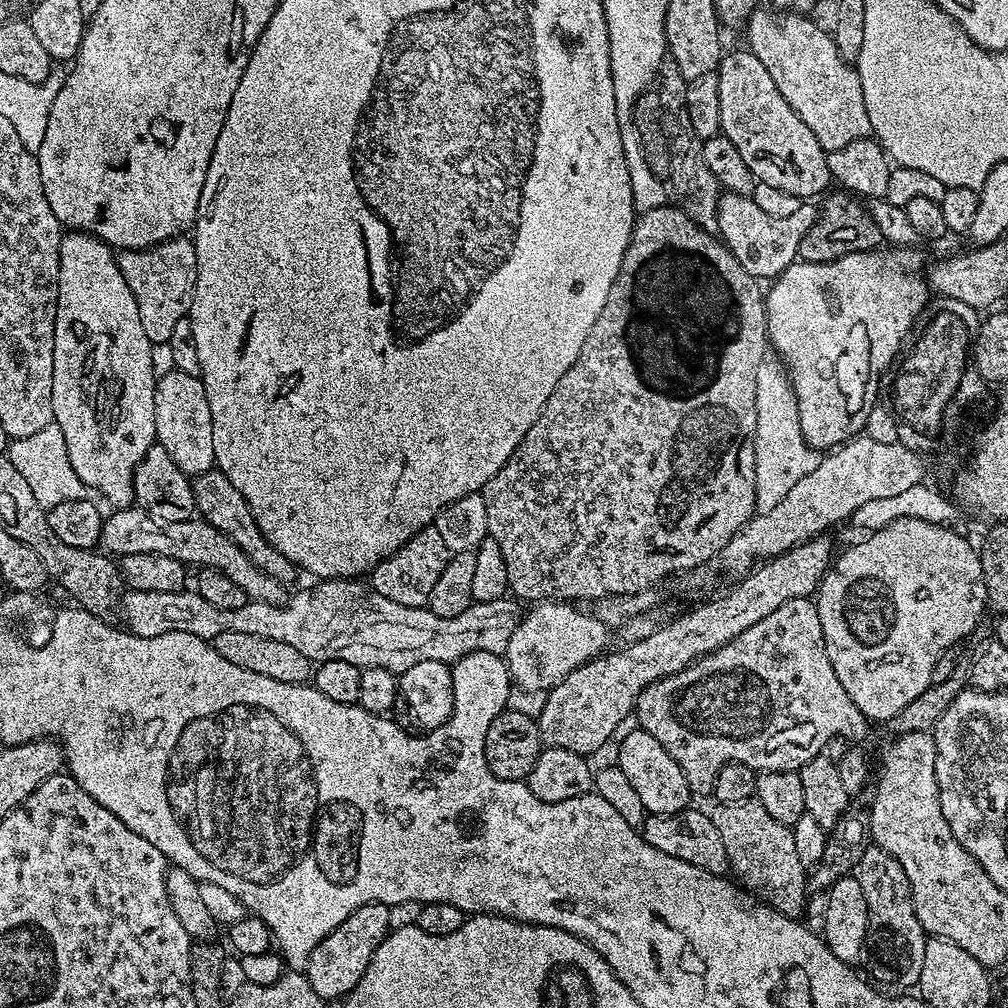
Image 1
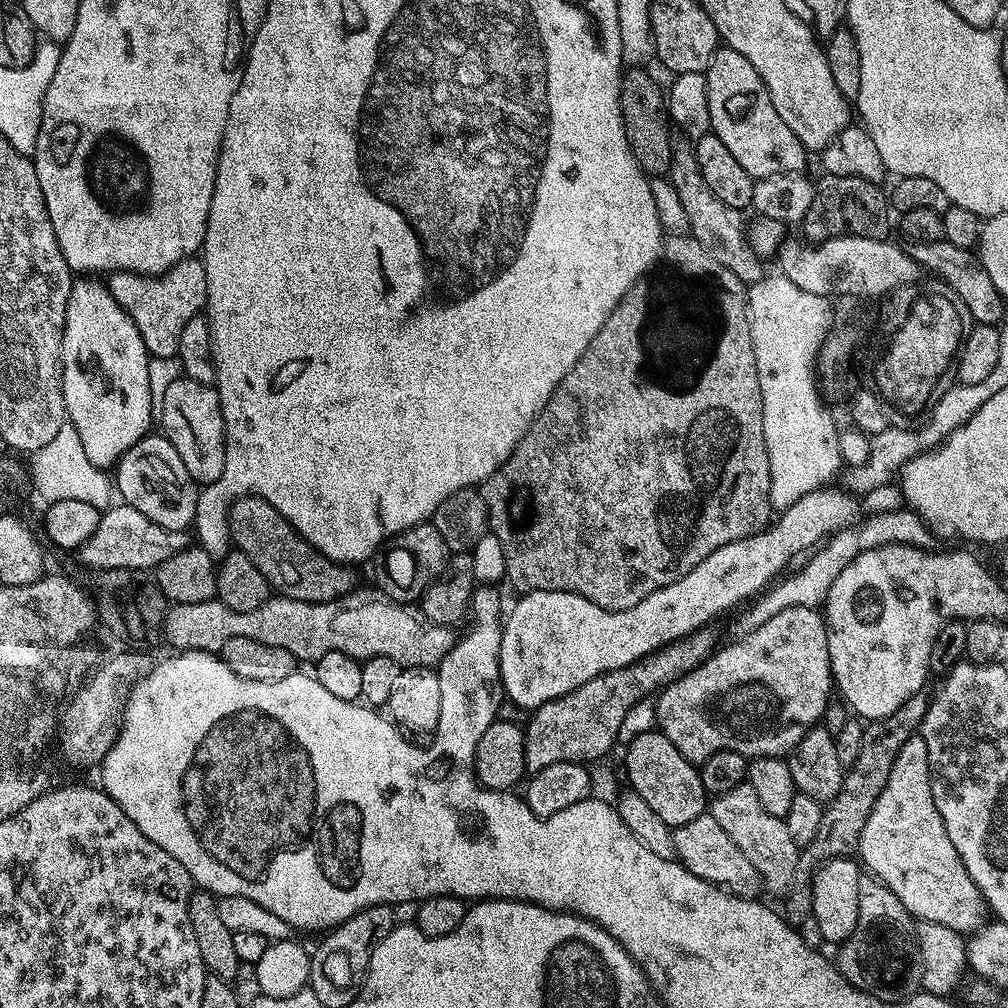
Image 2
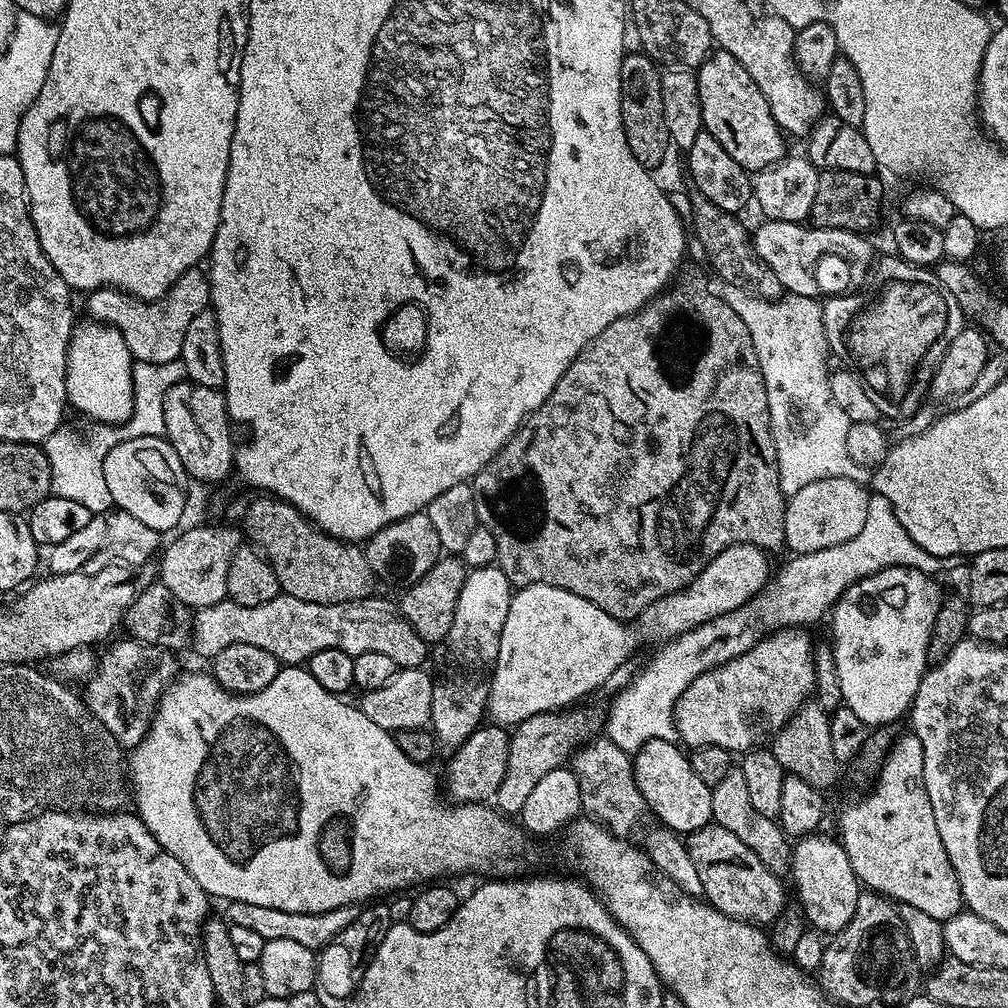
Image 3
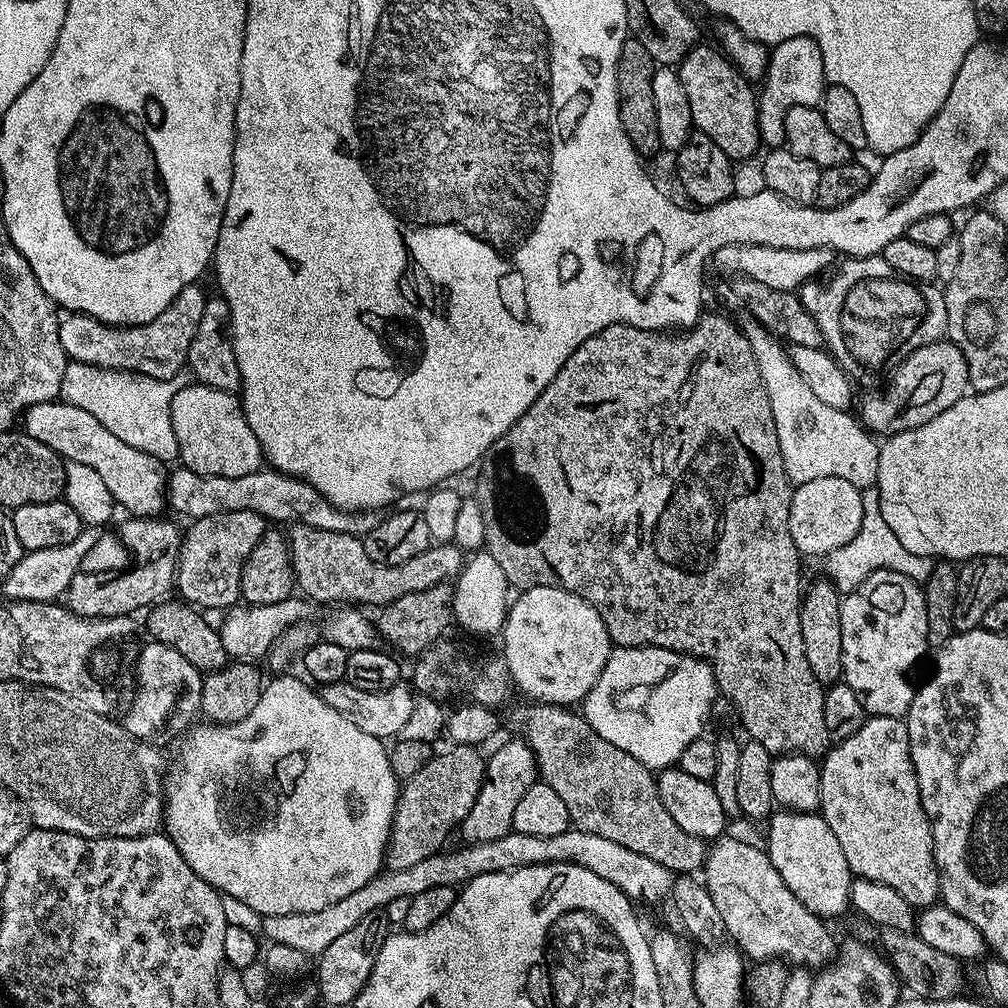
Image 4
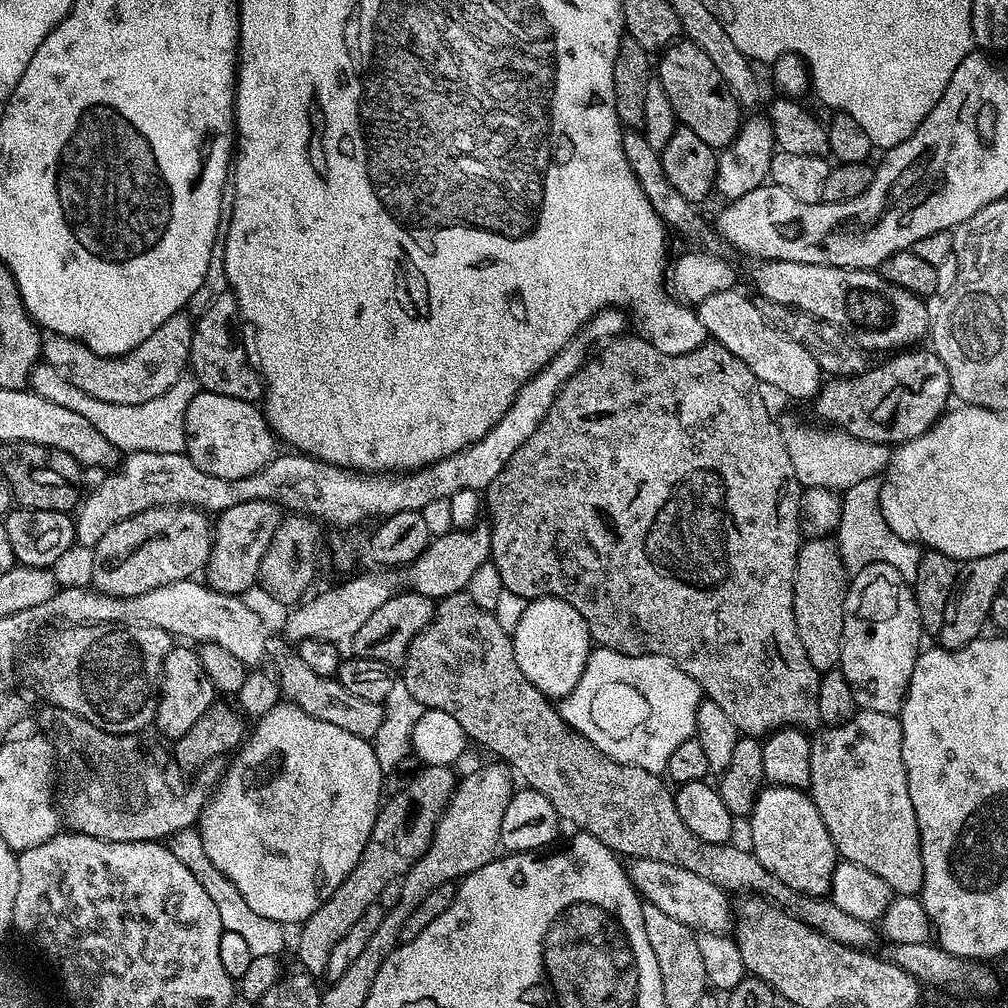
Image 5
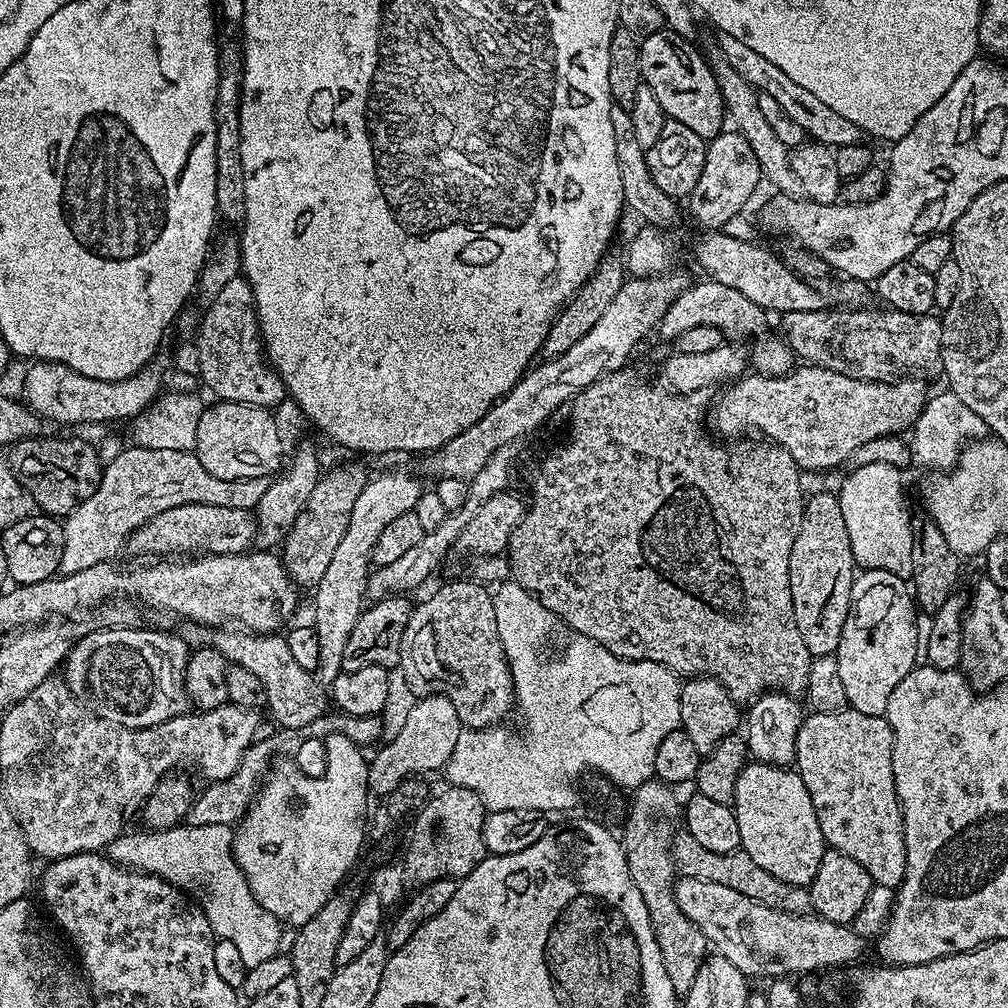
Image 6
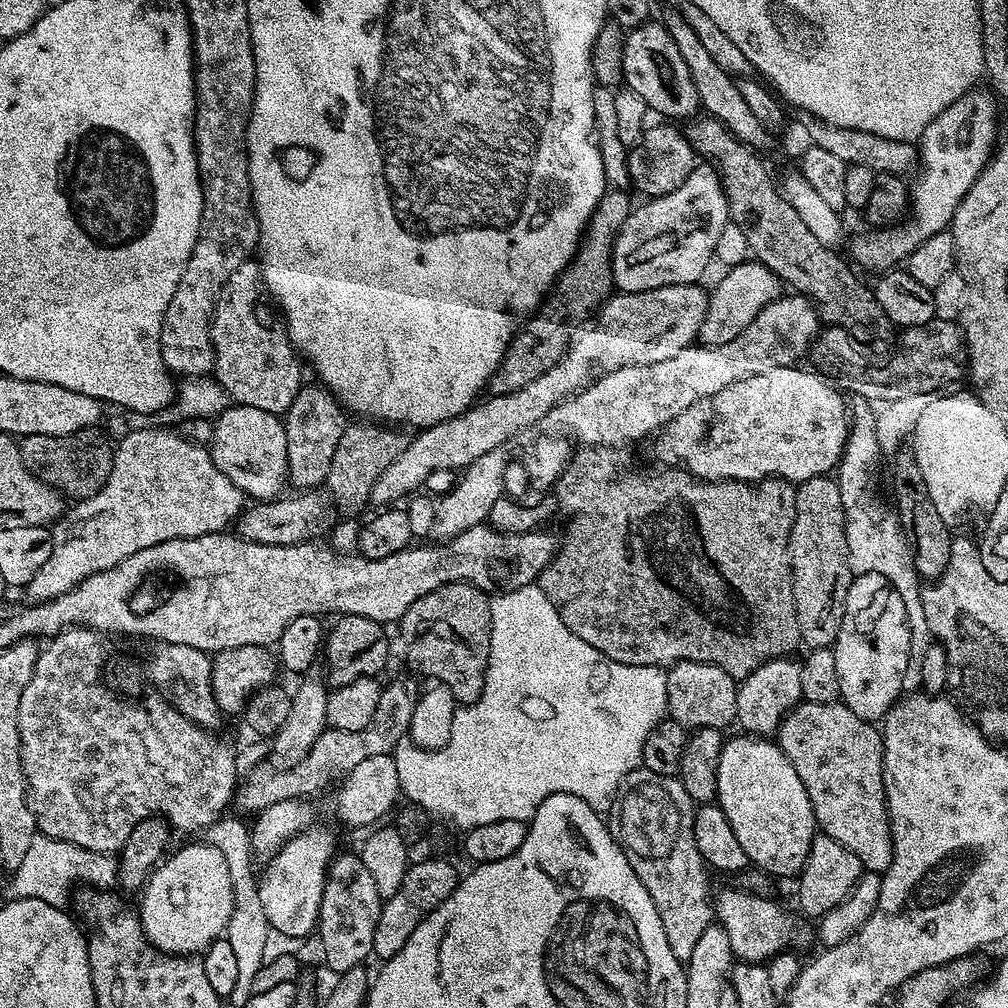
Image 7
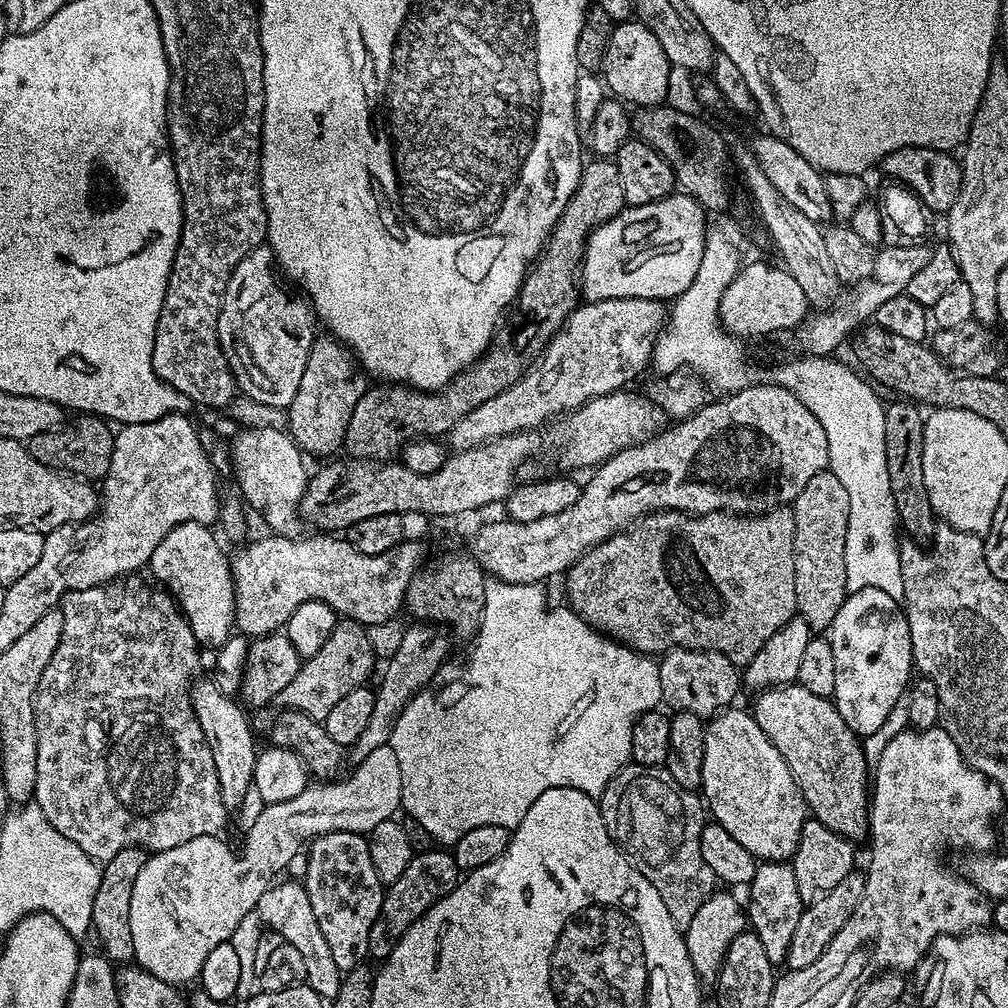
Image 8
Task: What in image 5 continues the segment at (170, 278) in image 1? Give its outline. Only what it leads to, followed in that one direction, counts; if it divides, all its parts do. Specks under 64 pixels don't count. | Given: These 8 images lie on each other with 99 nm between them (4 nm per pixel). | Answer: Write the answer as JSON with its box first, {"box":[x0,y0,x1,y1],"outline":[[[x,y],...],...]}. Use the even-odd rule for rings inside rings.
{"box":[42,311,193,406],"outline":[[[187,311],[174,314],[146,338],[134,350],[130,350],[119,358],[115,356],[95,356],[85,344],[70,336],[48,334],[42,340],[43,363],[54,366],[66,382],[78,386],[86,394],[98,398],[102,402],[114,402],[134,406],[142,402],[150,402],[150,398],[158,398],[158,394],[166,394],[180,376],[185,375],[189,367],[188,355],[192,341],[193,317]]]}

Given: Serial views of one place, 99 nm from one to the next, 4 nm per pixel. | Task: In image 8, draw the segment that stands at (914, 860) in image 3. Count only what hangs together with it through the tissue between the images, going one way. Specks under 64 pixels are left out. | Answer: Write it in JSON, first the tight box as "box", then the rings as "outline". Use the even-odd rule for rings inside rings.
{"box":[754,682,870,842],"outline":[[[799,682],[783,686],[773,686],[761,691],[756,700],[754,715],[758,726],[766,734],[766,738],[782,754],[790,774],[796,780],[807,811],[818,822],[830,826],[840,836],[853,842],[859,841],[859,836],[867,837],[870,832],[870,760],[864,757],[861,737],[836,709],[835,703],[829,697],[810,694]]]}

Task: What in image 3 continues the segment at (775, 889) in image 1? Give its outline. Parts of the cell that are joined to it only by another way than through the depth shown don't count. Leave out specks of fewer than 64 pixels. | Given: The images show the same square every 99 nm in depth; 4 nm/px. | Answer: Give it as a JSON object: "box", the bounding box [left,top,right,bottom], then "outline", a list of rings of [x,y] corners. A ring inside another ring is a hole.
{"box":[711,766,793,877],"outline":[[[734,766],[730,774],[726,774],[726,778],[722,778],[722,782],[718,782],[718,786],[711,790],[713,821],[730,830],[730,834],[734,834],[741,842],[746,842],[746,846],[754,850],[766,870],[783,877],[792,867],[793,845],[776,820],[766,818],[763,814],[758,814],[758,810],[754,810],[746,791],[746,778],[742,778],[739,767]]]}

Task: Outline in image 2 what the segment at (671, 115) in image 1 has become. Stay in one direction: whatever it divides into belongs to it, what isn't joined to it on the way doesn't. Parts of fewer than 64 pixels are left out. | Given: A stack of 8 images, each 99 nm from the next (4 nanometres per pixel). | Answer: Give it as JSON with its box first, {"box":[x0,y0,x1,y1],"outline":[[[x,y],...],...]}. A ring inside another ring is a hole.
{"box":[670,138,766,285],"outline":[[[680,138],[673,143],[670,179],[674,190],[678,190],[682,210],[686,210],[687,231],[692,239],[700,243],[717,262],[726,266],[726,270],[730,270],[730,274],[734,274],[744,285],[761,280],[766,274],[765,261],[756,256],[748,244],[746,220],[740,217],[743,216],[741,209],[726,206],[726,202],[714,198],[706,182],[702,182],[695,147],[687,139]]]}

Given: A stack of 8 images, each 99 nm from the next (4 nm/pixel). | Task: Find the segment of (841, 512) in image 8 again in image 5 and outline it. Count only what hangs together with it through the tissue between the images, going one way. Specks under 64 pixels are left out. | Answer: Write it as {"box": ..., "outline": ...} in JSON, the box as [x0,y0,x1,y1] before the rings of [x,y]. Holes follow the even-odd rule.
{"box":[794,538,850,674],"outline":[[[808,538],[801,543],[800,552],[796,555],[796,573],[794,582],[794,618],[798,638],[802,638],[802,650],[806,650],[806,658],[810,658],[810,666],[823,674],[833,671],[839,665],[842,654],[842,630],[844,629],[844,600],[848,596],[850,573],[844,567],[840,557],[840,549],[828,538]]]}

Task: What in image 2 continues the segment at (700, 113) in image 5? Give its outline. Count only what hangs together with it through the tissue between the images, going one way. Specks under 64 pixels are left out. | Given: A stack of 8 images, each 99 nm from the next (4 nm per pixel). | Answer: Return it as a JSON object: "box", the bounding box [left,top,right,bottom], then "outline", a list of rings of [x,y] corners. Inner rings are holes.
{"box":[706,46,809,178],"outline":[[[727,46],[717,47],[706,69],[706,90],[711,135],[722,138],[726,150],[738,158],[742,170],[746,170],[753,178],[805,171],[809,153],[790,127],[782,122],[758,71],[742,54]]]}

